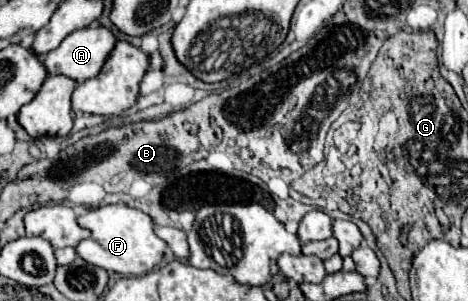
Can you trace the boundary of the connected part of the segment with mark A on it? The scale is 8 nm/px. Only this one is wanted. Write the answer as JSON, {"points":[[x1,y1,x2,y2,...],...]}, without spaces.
{"points":[[91,23,85,29,79,29,79,31,69,33,57,49,49,51,45,55,43,67,47,69,49,75,57,75,59,73,59,75,65,75,65,77,81,83,81,81,93,79,101,71,101,67,103,67,107,55,111,53,111,49,115,47,115,43,117,43,117,39,113,37,113,33,109,29,101,27,99,23]]}

